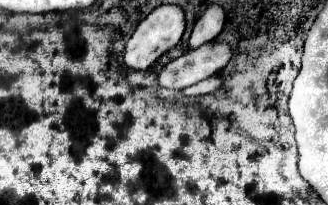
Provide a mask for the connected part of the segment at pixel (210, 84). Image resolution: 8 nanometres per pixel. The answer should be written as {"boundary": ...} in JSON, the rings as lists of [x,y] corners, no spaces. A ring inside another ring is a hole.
{"boundary":[[[211,75],[211,77],[207,77],[205,81],[201,81],[201,83],[197,83],[197,85],[191,85],[191,87],[187,87],[187,89],[183,89],[181,93],[183,93],[183,95],[189,95],[189,97],[197,97],[197,95],[215,93],[221,85],[223,85],[223,77],[221,77],[221,75]]]}

